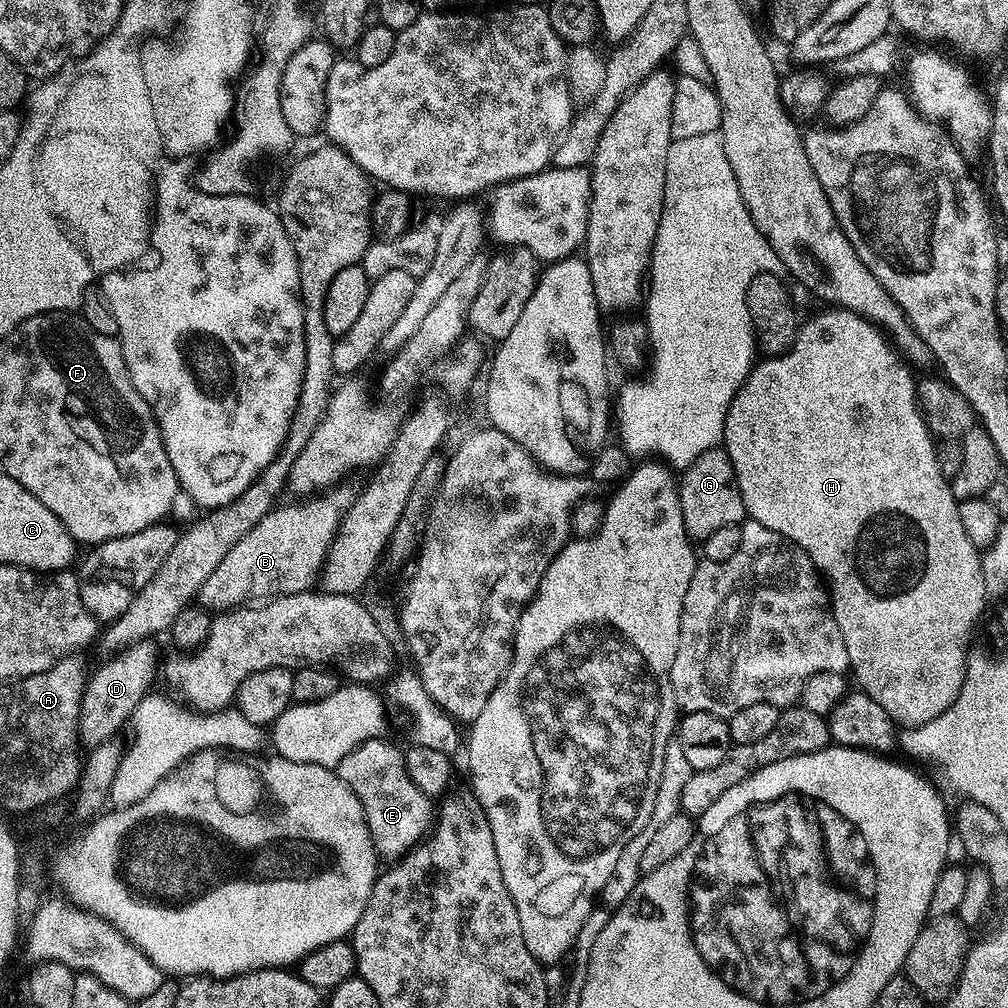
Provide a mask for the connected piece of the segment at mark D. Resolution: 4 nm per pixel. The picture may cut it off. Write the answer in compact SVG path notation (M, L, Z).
M139 640L138 643L132 644L131 647L107 659L104 662L106 664L102 665L93 676L91 673L91 676L87 679L84 685L84 693L82 694L82 702L80 703L80 721L76 731L79 743L83 747L85 744L85 749L91 750L109 743L115 737L112 735L123 724L125 727L131 721L134 710L140 705L142 698L149 695L150 688L148 686L158 670L158 664L156 668L156 648L154 645L155 643L152 640Z

